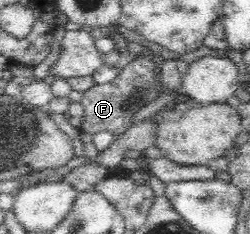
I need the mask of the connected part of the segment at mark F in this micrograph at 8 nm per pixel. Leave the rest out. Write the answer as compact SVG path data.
M141 45L141 51L135 53L127 65L120 68L119 75L107 84L95 84L83 92L80 103L83 116L80 118L80 131L95 135L108 131L114 139L122 136L134 124L133 117L141 107L155 101L163 93L161 66L166 59L161 54Z

